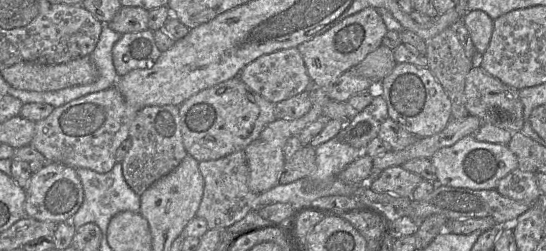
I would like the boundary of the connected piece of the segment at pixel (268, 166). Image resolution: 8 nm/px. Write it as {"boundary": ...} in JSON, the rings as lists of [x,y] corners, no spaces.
{"boundary":[[[312,86],[310,87],[310,100],[311,109],[304,116],[298,119],[276,119],[269,123],[259,137],[244,149],[249,169],[248,186],[253,193],[259,195],[272,189],[278,183],[286,162],[284,147],[287,140],[292,136],[298,136],[304,128],[323,115],[323,107],[330,99],[325,88]]]}

